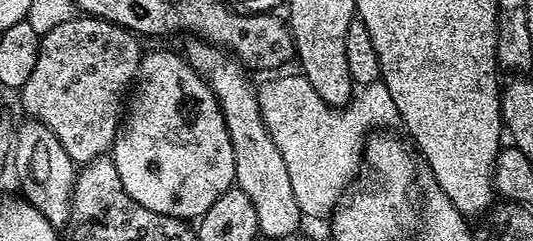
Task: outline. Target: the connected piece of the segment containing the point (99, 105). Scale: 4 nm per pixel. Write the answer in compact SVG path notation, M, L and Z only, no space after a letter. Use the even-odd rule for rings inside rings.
M74 16L67 24L58 24L51 32L41 35L39 60L35 60L35 69L27 84L19 91L21 106L34 122L42 122L63 144L67 156L71 156L74 164L93 162L104 158L112 151L113 142L117 138L118 129L123 121L123 107L127 95L134 85L137 70L141 66L143 49L138 35L132 34L123 26L116 26L102 18Z

